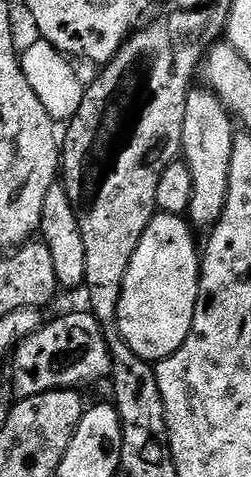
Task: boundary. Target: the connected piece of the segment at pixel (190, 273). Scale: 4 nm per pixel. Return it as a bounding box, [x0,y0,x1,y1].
[115,212,201,362]

